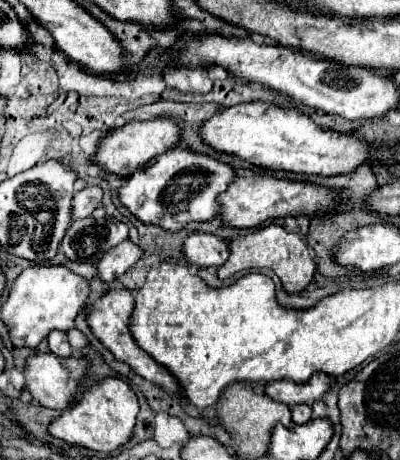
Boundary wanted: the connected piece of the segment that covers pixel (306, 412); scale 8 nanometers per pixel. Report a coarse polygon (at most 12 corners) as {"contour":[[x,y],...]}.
{"contour":[[308,404],[292,408],[294,424],[306,424],[312,420],[312,408]]}

